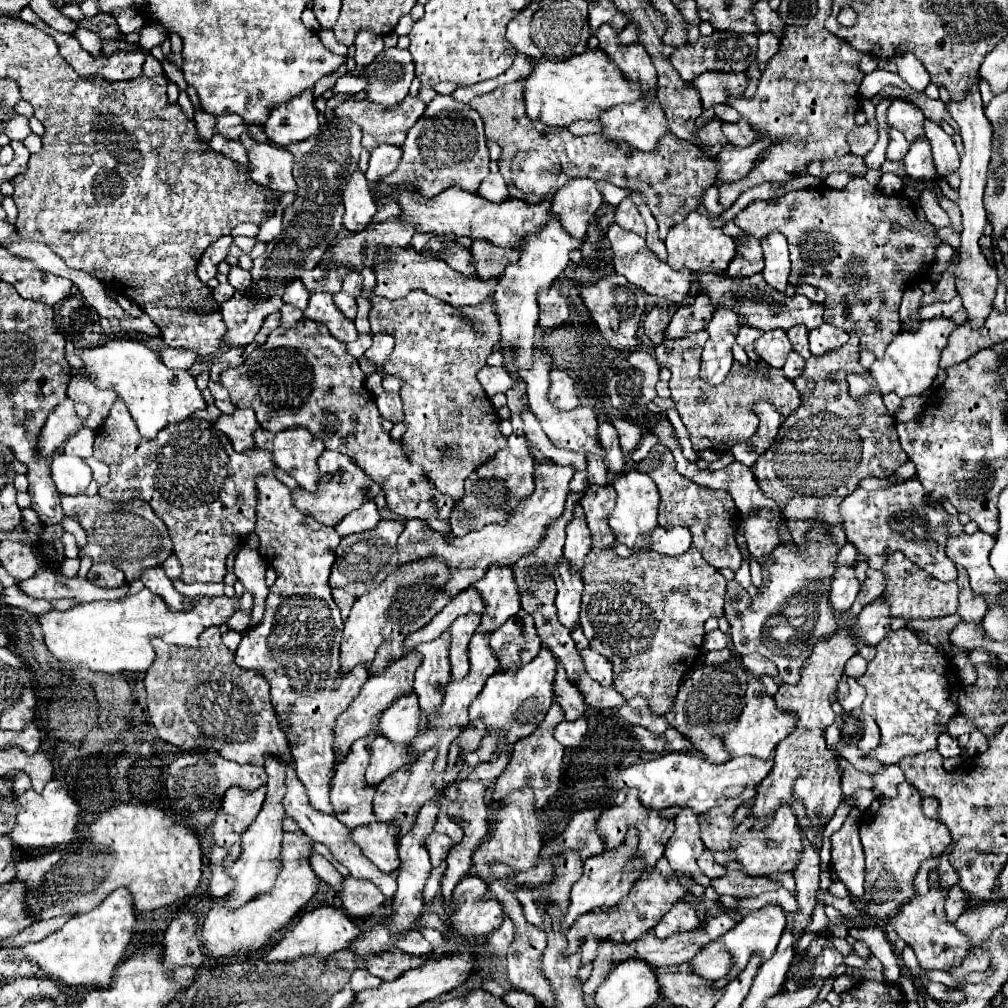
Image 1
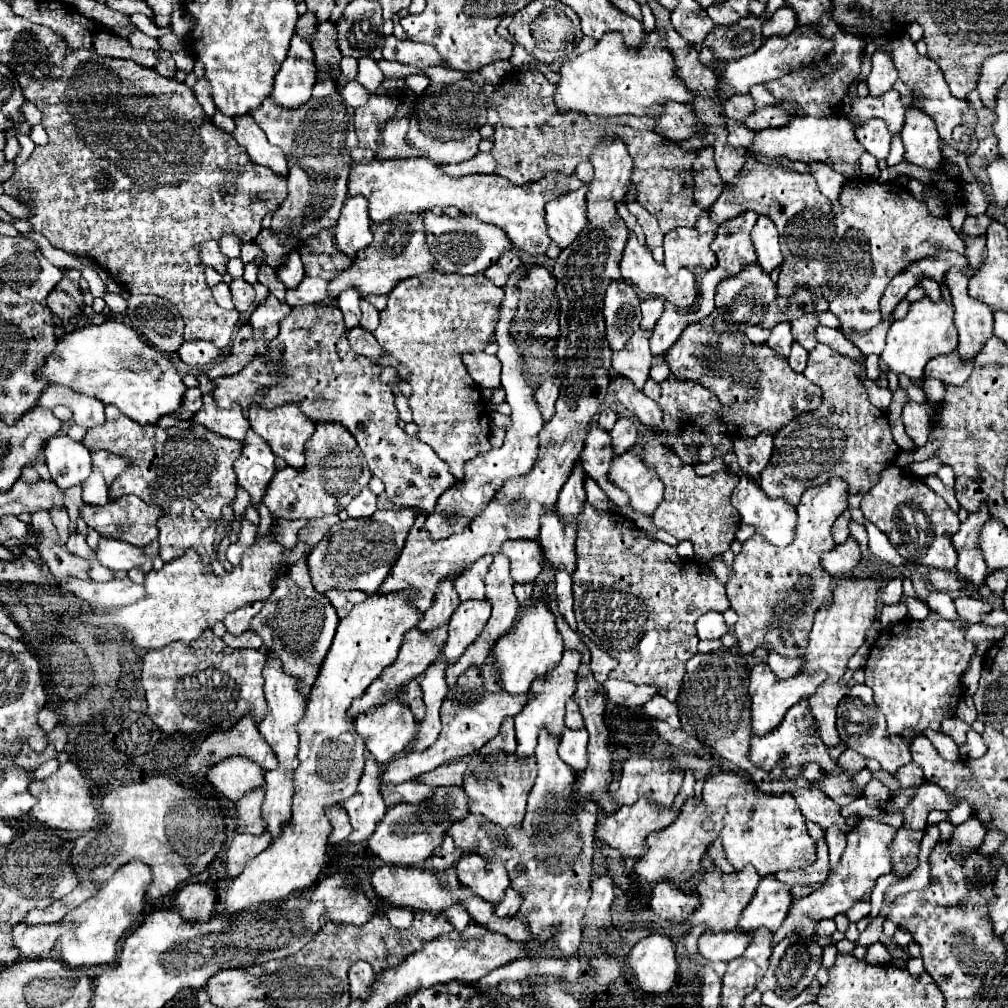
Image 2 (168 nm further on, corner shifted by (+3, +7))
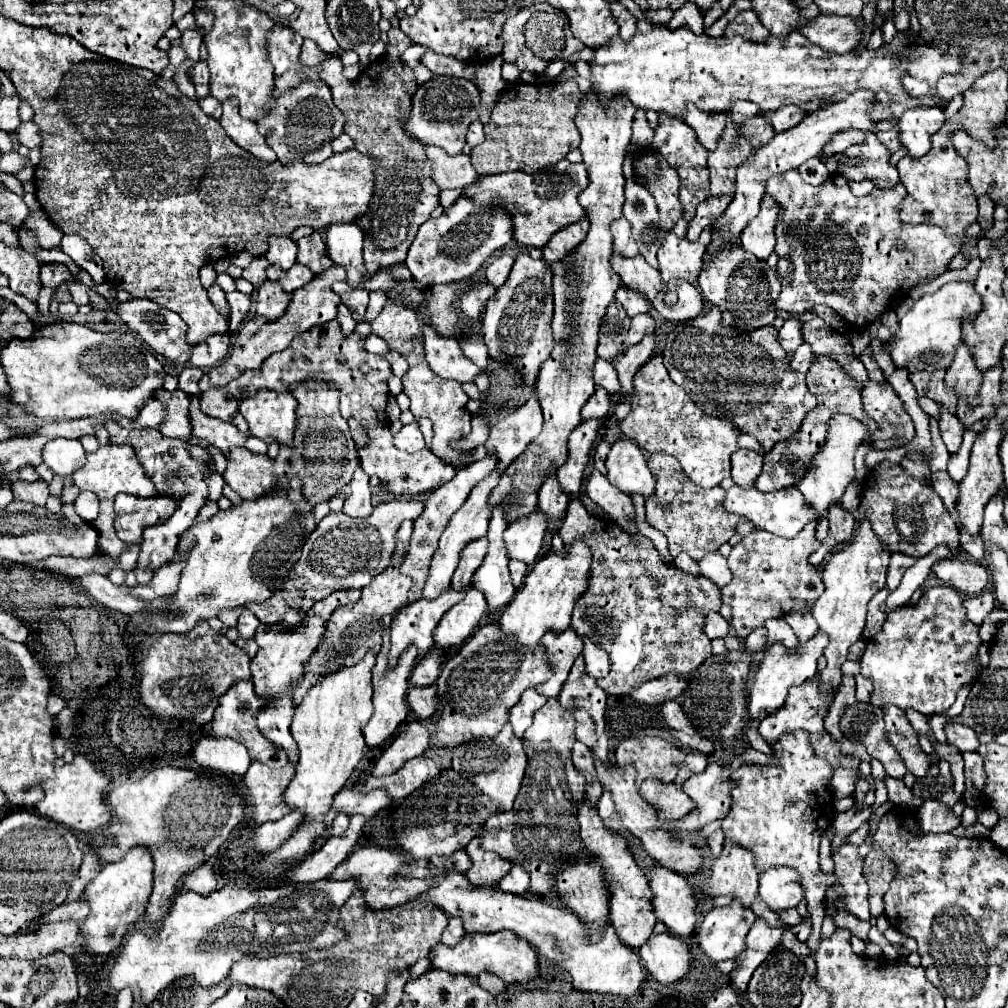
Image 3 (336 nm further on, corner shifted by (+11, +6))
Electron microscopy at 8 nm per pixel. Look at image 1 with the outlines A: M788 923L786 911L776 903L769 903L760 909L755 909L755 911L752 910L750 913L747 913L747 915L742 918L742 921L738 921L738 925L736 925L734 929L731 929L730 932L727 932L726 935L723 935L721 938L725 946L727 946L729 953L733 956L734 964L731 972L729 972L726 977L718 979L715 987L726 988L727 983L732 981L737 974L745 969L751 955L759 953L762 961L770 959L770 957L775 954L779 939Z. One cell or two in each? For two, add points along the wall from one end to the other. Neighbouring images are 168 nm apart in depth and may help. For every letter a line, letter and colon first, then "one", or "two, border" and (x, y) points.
A: one

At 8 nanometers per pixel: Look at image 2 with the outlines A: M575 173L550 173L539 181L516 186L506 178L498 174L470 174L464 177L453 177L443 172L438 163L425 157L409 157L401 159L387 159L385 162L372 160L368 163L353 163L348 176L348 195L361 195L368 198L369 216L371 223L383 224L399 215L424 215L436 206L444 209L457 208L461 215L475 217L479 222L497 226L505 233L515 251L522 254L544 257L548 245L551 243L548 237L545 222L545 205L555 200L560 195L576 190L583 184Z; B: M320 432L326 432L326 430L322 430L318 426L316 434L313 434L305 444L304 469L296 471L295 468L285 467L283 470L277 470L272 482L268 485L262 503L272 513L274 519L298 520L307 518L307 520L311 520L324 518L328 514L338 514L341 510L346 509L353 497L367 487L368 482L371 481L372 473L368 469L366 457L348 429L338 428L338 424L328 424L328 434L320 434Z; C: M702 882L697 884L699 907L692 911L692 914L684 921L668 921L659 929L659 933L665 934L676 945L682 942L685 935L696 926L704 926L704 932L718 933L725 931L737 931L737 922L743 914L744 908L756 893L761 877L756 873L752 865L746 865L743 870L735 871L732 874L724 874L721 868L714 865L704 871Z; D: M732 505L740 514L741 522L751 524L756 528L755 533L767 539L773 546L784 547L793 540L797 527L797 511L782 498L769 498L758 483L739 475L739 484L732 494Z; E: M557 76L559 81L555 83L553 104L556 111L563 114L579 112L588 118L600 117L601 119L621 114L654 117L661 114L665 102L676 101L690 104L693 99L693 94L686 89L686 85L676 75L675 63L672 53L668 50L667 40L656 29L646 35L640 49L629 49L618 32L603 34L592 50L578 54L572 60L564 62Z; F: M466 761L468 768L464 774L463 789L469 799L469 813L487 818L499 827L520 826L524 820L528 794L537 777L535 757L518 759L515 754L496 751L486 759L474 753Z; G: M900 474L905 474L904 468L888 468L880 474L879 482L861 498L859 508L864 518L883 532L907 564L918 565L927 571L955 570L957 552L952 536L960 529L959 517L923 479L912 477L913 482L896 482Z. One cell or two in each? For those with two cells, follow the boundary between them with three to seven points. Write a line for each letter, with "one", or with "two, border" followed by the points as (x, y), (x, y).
A: one
B: one
C: one
D: one
E: one
F: one
G: one

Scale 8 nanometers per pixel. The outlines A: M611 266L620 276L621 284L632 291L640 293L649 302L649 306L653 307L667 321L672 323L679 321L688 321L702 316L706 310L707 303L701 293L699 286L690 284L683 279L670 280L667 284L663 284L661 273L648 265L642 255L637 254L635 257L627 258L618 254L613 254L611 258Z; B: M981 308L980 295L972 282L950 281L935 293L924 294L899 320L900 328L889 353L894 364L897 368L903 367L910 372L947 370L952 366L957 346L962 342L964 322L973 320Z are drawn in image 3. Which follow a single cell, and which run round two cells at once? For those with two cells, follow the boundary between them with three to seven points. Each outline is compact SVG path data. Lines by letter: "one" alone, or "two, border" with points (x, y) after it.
A: one
B: one

